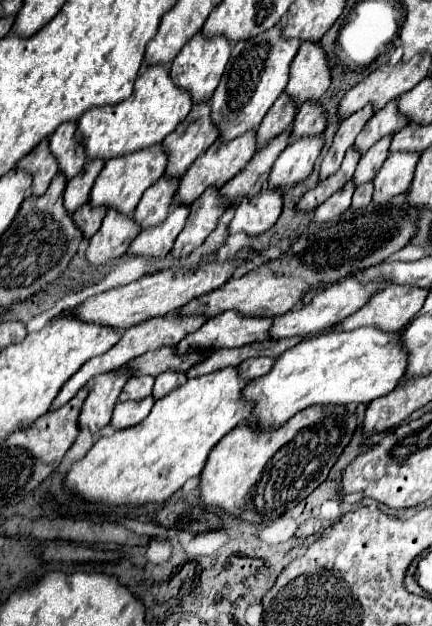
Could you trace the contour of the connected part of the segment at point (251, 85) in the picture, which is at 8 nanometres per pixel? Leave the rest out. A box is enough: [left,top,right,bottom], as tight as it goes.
[211,23,301,141]

